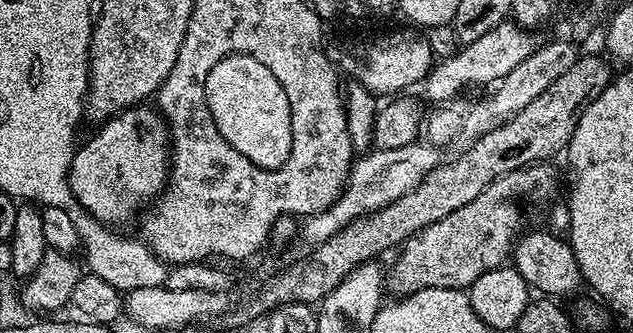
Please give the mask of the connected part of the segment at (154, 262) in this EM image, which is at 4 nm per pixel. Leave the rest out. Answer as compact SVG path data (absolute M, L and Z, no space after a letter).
M74 203L68 206L68 211L71 219L77 225L80 240L84 244L85 241L89 244L89 254L85 257L86 263L89 264L88 272L103 279L103 283L111 283L111 287L119 291L139 287L159 287L165 284L166 262L153 253L144 240L124 241L117 231L111 231L110 226L98 223L90 213L86 213L82 205Z

